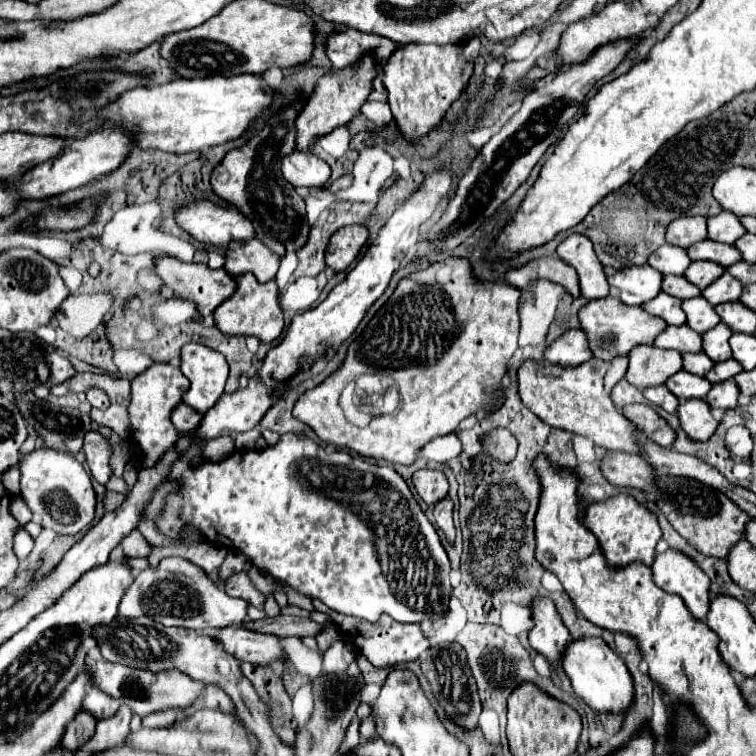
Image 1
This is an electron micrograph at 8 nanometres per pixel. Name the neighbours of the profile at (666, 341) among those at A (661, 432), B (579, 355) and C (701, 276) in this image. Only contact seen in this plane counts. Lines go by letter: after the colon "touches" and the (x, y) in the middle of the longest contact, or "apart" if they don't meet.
A: apart
B: apart
C: apart

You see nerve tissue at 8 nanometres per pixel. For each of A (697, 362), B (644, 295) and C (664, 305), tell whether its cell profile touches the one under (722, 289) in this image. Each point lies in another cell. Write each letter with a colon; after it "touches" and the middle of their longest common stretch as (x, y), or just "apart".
A: apart
B: apart
C: apart

